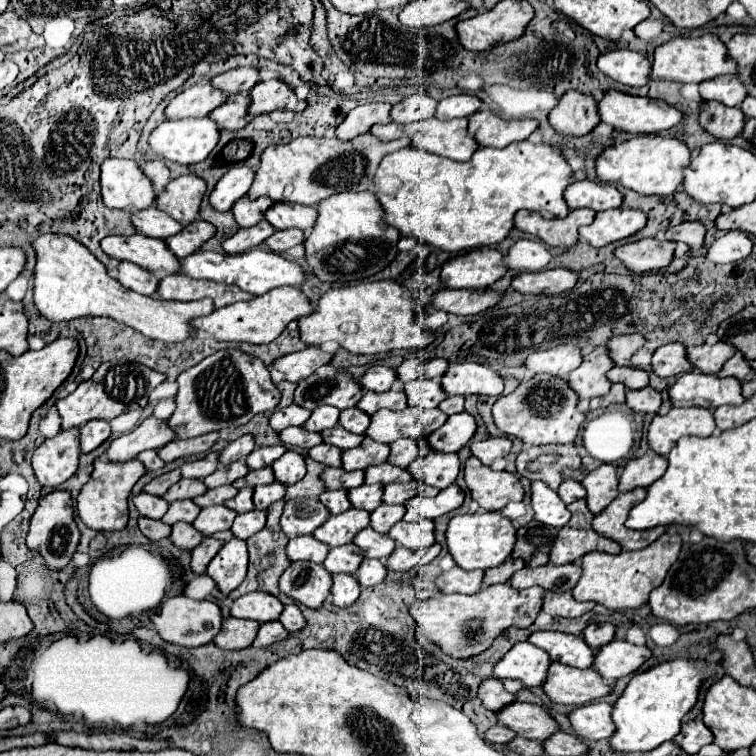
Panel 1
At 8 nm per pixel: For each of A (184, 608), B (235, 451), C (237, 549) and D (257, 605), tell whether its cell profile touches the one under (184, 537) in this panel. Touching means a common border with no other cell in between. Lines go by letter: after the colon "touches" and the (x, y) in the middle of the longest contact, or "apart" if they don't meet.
A: apart
B: apart
C: apart
D: apart

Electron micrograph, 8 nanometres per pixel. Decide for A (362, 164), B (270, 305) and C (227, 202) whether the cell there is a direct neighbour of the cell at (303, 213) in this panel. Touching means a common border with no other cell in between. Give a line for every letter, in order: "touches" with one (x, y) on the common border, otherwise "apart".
A: touches (296, 203)
B: apart
C: apart

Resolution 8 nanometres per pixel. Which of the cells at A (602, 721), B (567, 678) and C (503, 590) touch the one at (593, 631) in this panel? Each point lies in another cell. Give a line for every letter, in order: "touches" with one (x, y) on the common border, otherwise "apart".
A: apart
B: apart
C: apart

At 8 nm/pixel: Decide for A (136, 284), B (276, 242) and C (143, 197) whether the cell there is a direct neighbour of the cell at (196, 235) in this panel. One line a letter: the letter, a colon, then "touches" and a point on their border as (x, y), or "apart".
A: apart
B: apart
C: apart

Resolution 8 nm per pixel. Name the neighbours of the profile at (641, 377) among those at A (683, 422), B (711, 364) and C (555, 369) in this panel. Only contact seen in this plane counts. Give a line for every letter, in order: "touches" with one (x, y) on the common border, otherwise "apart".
A: apart
B: apart
C: apart

